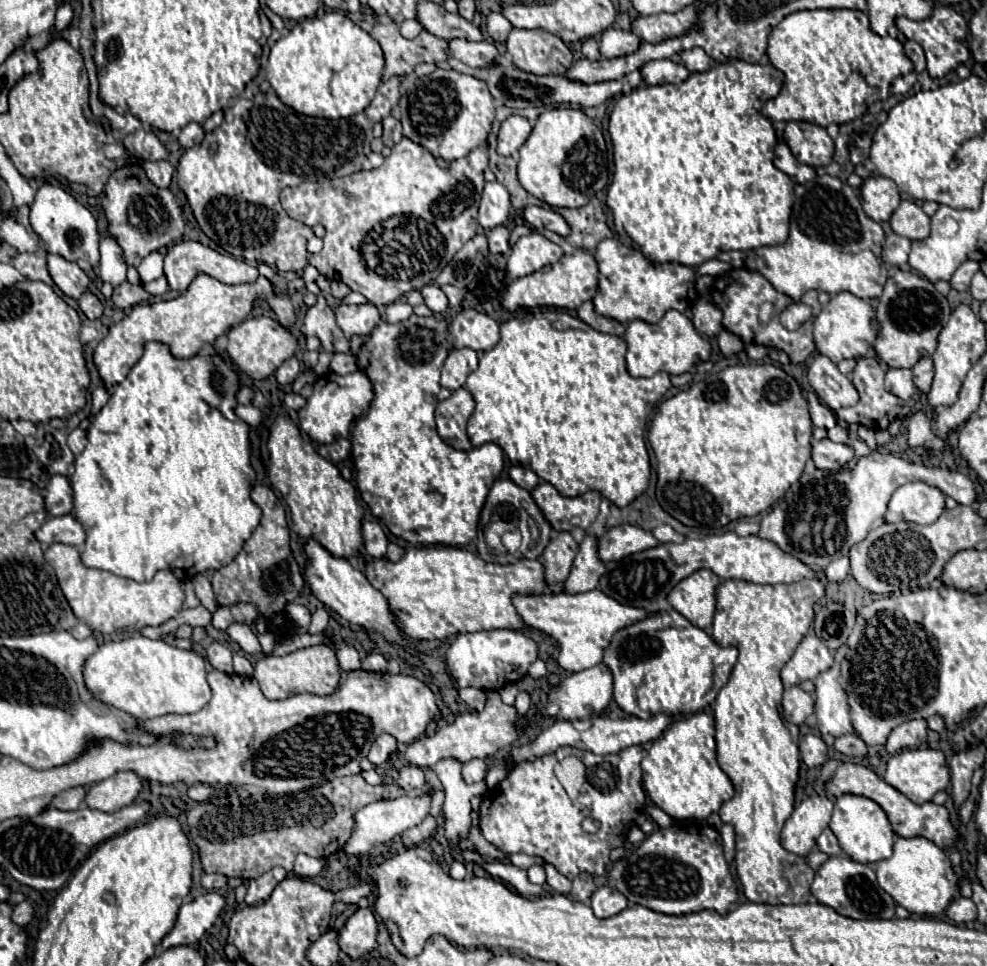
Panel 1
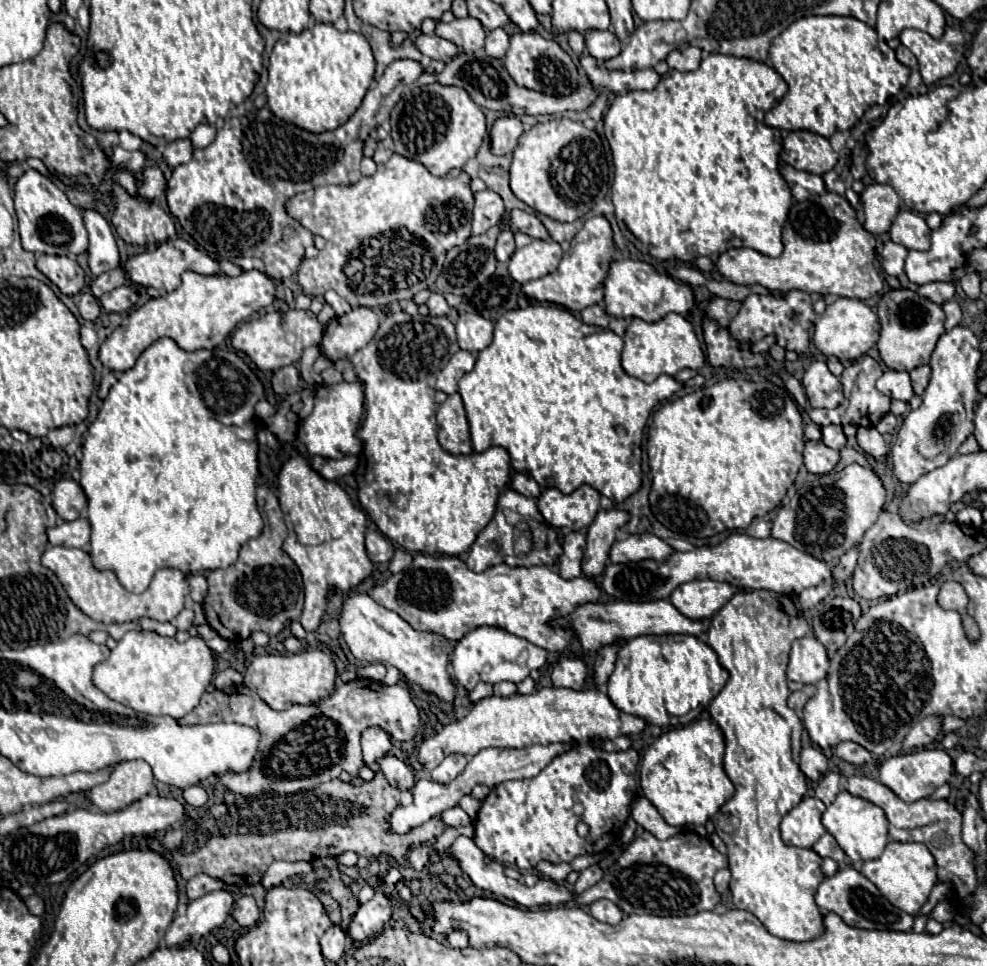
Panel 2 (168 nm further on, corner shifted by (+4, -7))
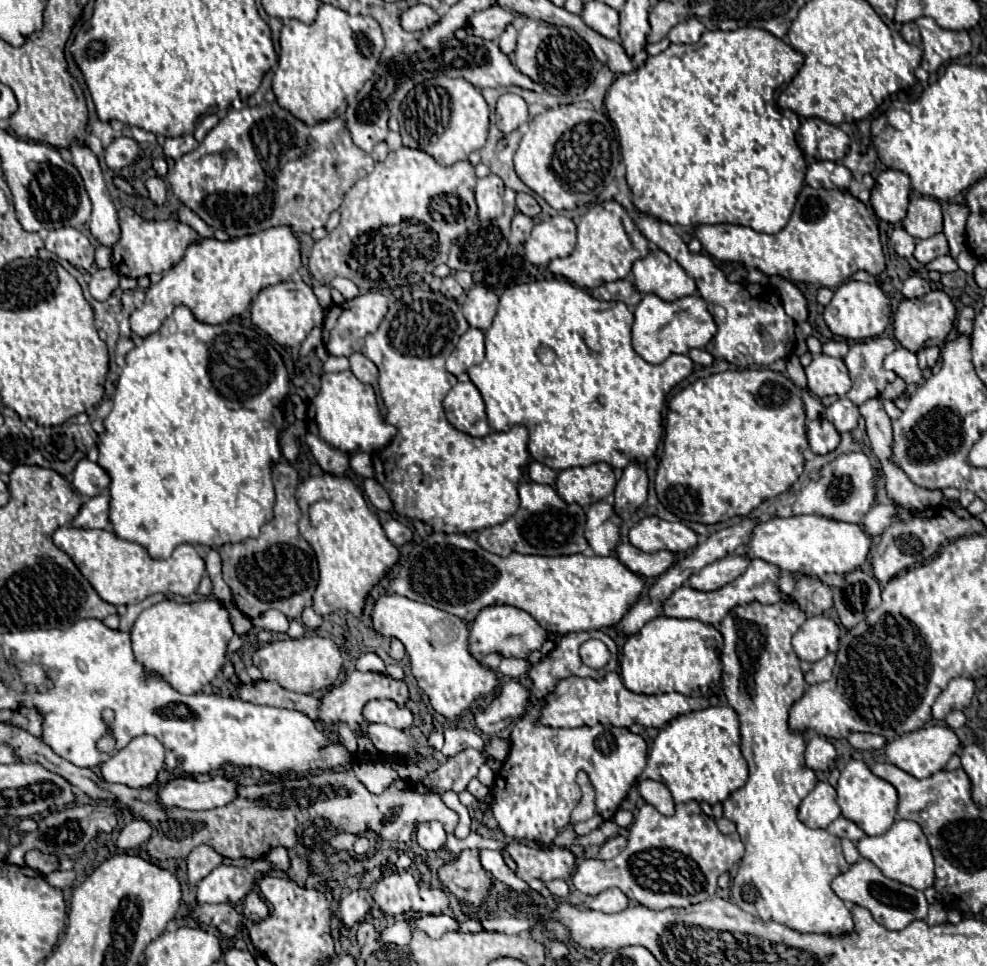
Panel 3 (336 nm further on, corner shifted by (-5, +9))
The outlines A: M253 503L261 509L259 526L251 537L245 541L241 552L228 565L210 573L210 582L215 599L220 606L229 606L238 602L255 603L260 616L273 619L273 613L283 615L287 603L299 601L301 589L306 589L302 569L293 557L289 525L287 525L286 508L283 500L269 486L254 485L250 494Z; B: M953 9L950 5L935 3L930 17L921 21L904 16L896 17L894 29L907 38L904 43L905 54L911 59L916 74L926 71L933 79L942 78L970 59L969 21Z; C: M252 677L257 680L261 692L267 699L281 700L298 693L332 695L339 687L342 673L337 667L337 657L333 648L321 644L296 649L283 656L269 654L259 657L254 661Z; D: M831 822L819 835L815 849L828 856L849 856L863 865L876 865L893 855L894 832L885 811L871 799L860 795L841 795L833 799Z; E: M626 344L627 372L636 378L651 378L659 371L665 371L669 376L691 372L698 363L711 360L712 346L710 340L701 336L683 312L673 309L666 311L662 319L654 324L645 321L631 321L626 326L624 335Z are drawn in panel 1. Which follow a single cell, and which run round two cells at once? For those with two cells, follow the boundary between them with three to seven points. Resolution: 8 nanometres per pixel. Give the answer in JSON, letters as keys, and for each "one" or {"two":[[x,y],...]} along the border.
{"A":"one","B":{"two":[[907,40],[914,40],[921,47],[925,57],[925,70]]},"C":"one","D":{"two":[[828,826],[838,841],[843,854]]},"E":"one"}

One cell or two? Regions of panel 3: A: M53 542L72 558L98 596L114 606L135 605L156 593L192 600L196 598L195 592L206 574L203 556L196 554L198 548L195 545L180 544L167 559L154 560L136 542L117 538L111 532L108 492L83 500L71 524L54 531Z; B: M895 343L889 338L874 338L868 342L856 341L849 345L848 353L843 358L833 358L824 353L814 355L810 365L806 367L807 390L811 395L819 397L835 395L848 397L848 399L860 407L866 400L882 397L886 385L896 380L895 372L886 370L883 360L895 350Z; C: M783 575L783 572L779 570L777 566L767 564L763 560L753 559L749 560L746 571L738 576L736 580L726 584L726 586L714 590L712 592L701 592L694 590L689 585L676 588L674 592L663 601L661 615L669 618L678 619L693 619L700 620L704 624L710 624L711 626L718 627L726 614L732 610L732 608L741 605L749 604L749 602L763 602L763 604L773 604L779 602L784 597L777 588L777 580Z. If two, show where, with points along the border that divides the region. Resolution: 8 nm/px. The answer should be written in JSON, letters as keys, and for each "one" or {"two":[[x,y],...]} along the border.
{"A":{"two":[[70,525],[81,528],[101,528],[110,531]]},"B":{"two":[[843,359],[851,381],[851,385],[845,393],[846,395]]},"C":"one"}

